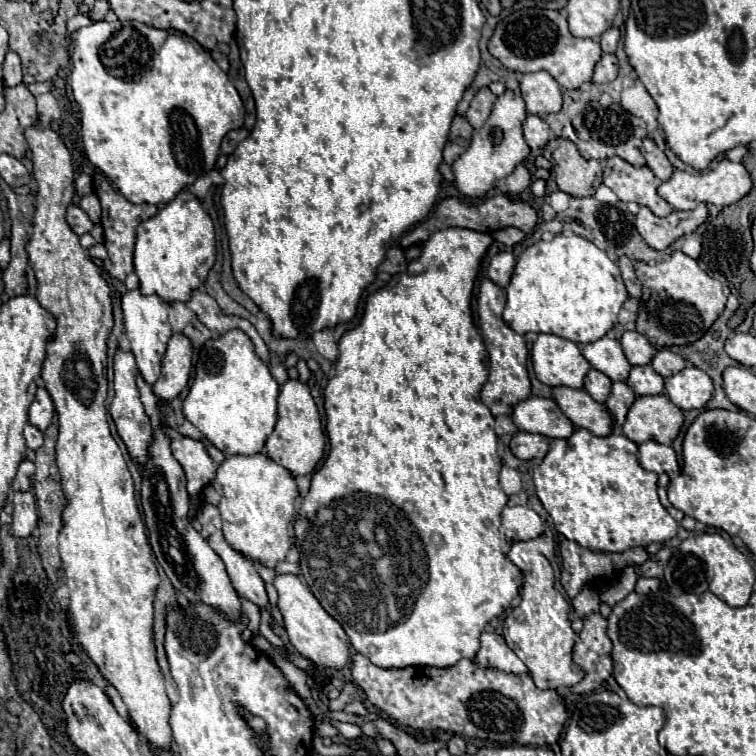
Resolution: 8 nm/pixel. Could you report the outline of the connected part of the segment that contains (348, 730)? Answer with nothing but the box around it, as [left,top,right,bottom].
[330,719,362,740]

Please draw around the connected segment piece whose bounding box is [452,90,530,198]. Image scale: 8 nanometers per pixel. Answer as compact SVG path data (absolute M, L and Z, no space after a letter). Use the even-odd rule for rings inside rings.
M506 90L502 96L498 96L486 124L480 130L472 132L470 146L452 164L452 172L456 178L454 184L460 194L464 194L466 198L484 198L496 180L512 174L512 170L528 158L530 146L526 144L522 136L524 120L526 120L526 106L524 106L522 96L514 94L512 90Z

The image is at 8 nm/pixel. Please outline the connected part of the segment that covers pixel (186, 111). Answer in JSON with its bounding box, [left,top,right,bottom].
[70,20,245,204]

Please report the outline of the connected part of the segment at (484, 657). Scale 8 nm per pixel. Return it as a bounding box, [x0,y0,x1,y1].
[474,632,526,674]

